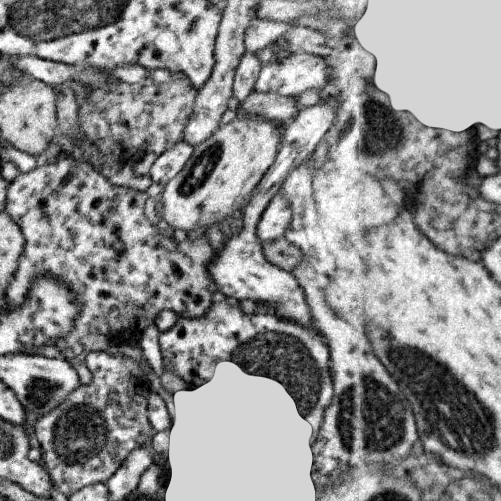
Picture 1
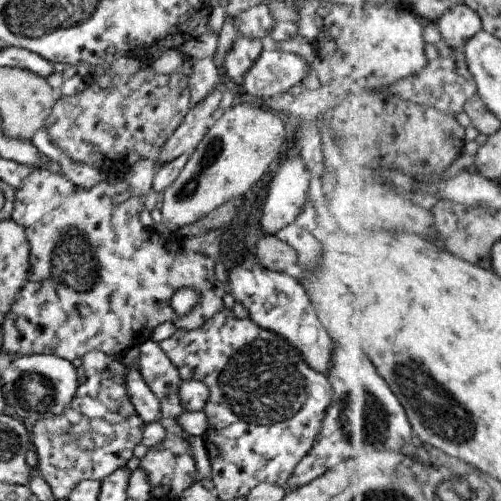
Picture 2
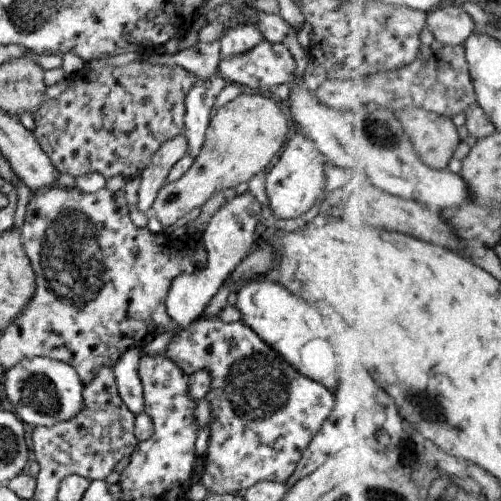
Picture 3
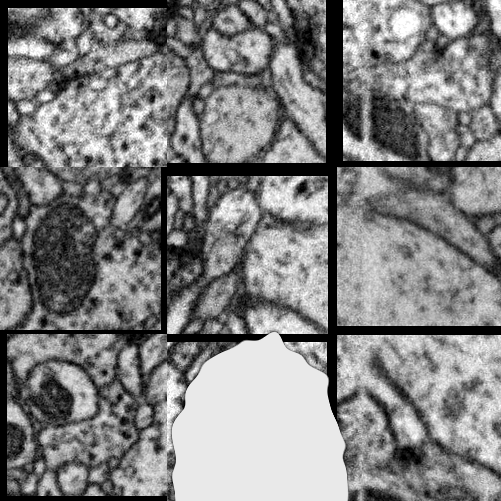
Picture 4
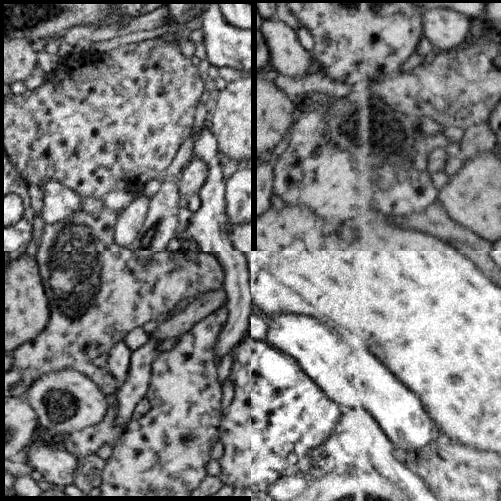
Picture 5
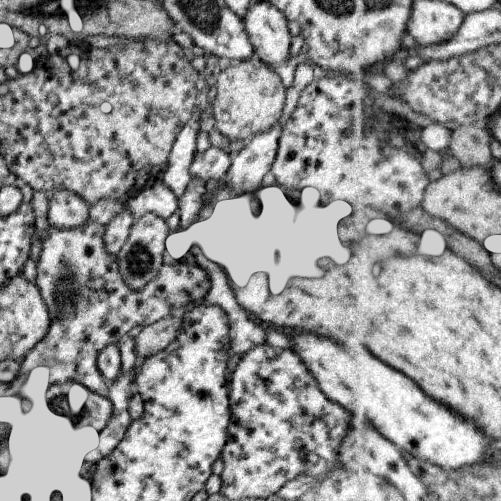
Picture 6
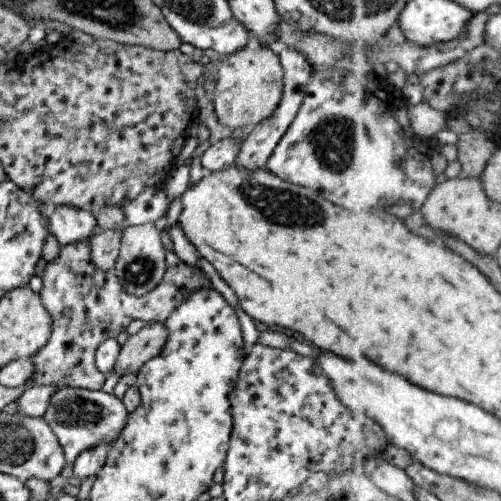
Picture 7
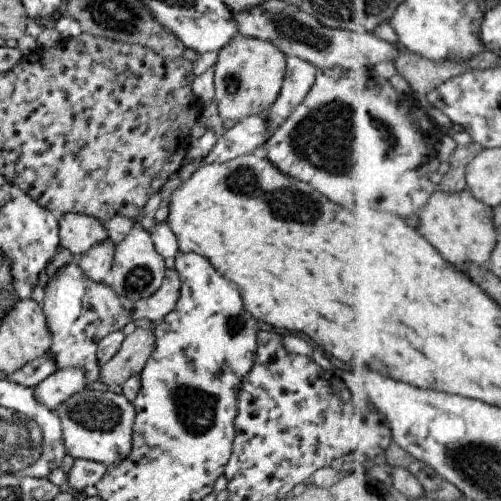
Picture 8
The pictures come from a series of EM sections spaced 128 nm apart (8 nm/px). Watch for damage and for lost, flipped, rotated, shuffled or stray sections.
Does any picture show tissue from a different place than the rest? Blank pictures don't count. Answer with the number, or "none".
none

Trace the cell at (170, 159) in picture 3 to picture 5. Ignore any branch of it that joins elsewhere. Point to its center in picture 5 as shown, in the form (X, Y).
(130, 220)

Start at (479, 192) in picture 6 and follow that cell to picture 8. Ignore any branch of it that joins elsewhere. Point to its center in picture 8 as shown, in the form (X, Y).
(458, 223)

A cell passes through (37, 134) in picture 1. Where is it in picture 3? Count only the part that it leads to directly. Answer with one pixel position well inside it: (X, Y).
(17, 87)

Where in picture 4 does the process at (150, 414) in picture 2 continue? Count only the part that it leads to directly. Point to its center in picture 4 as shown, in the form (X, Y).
(128, 369)

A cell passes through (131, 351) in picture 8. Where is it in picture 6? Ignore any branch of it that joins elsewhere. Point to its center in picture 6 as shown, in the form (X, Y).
(155, 337)

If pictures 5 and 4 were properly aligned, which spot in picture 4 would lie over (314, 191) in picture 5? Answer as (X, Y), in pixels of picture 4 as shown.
(302, 196)

